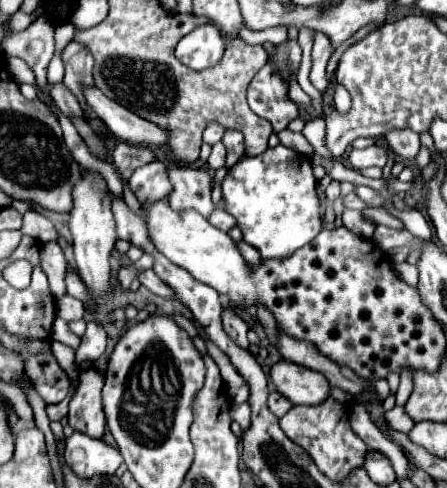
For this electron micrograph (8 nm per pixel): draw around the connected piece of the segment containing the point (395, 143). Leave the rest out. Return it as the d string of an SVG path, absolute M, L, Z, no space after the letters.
M392 130L392 134L388 134L388 144L404 162L414 162L420 150L420 136L412 130Z

